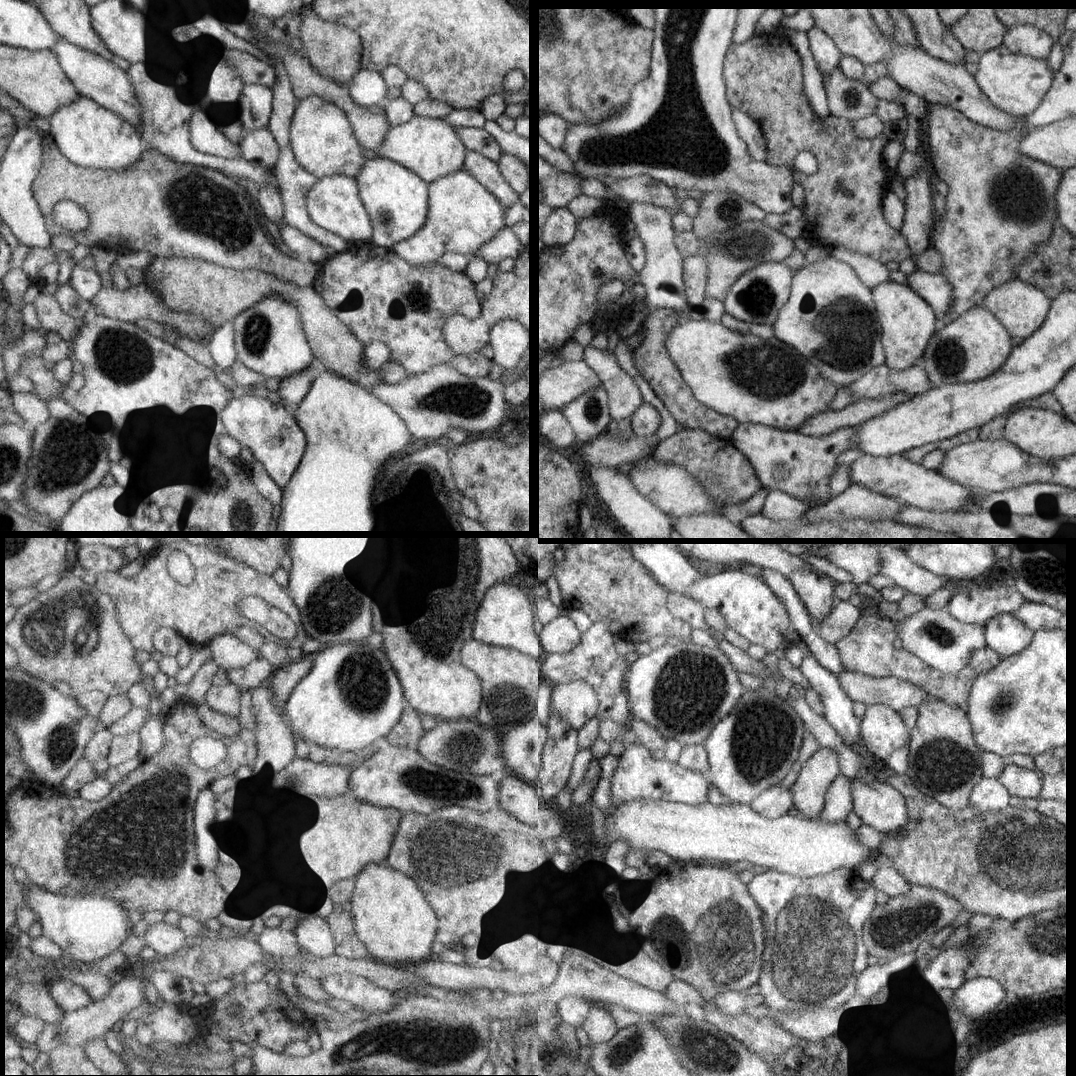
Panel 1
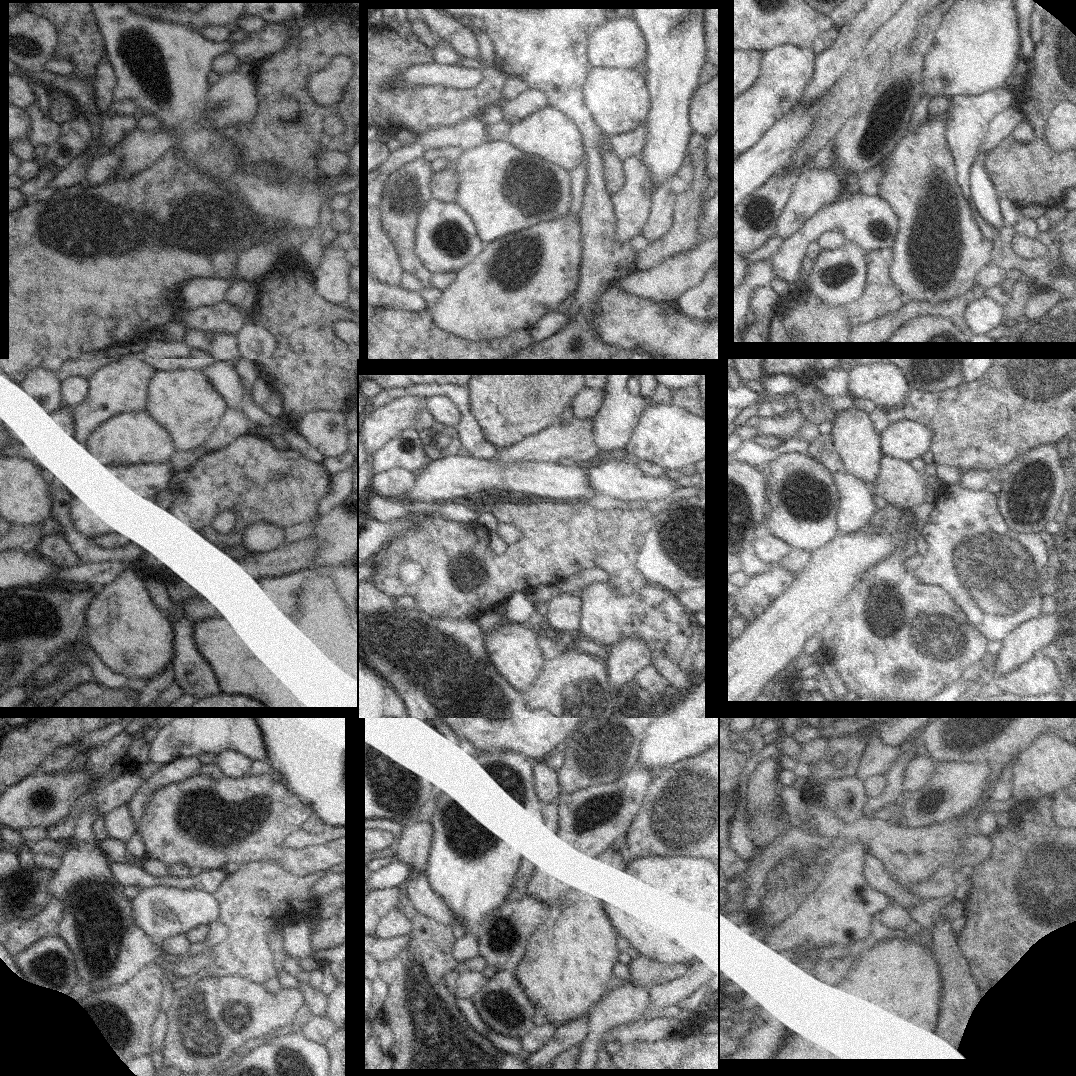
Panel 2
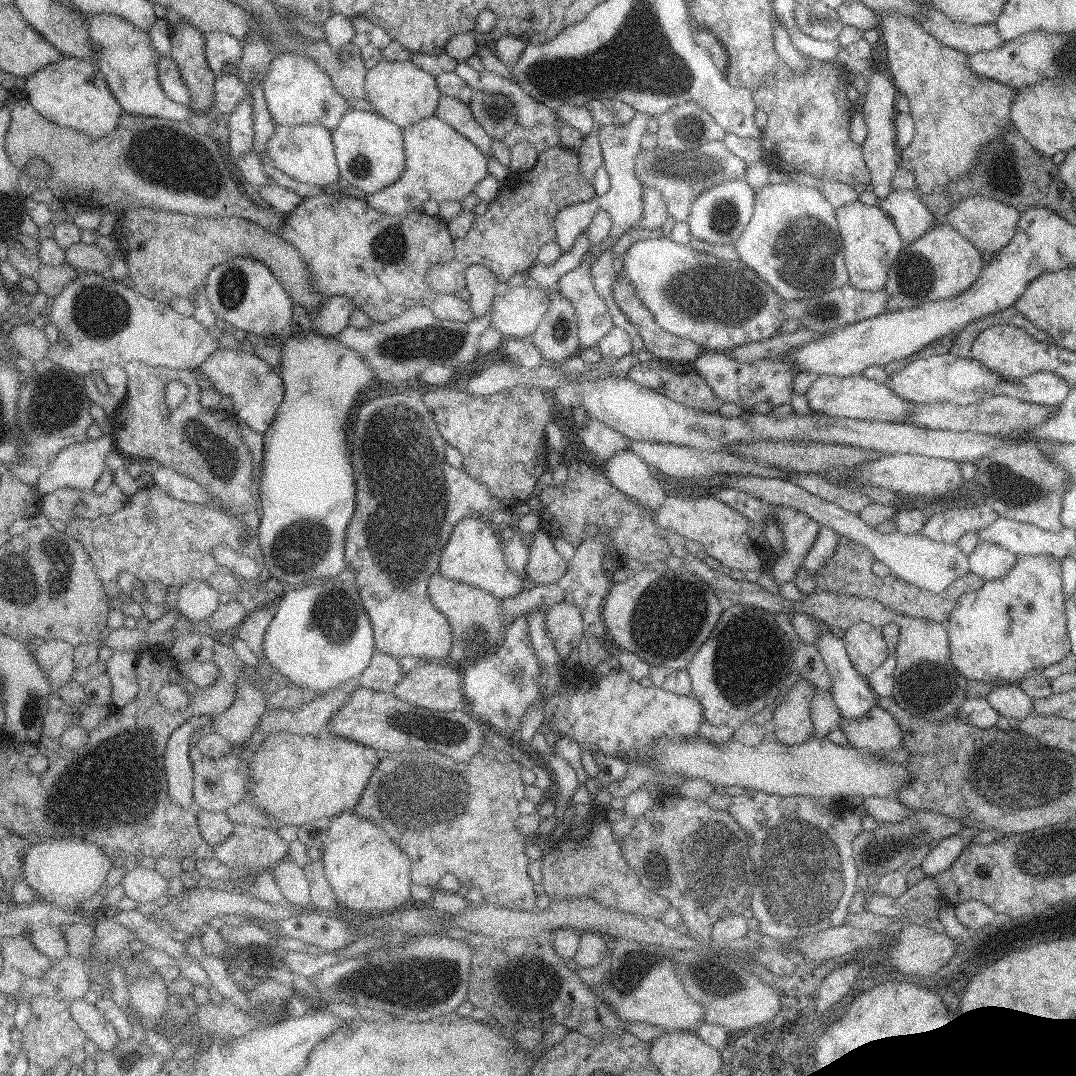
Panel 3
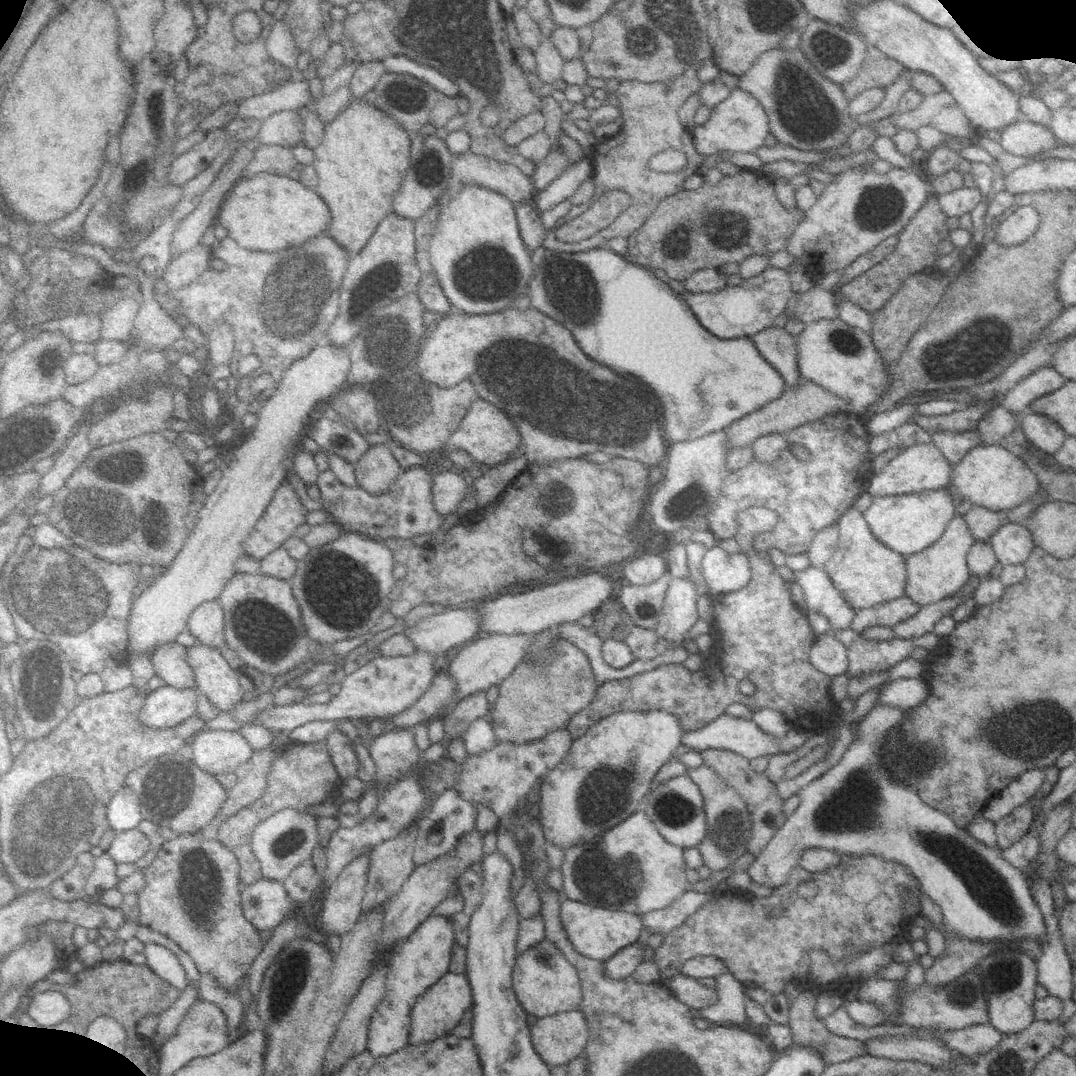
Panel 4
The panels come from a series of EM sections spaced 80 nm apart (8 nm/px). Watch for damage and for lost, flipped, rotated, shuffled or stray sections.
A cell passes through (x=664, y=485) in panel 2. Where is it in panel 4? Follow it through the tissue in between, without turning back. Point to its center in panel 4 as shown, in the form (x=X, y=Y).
(x=435, y=633)

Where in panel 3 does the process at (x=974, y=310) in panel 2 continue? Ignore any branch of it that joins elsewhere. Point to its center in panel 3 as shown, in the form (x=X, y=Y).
(x=1008, y=699)

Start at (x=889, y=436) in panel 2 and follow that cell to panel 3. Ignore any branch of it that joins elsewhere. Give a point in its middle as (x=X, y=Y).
(x=879, y=732)

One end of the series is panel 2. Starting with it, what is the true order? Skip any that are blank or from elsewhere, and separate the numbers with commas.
2, 4, 1, 3

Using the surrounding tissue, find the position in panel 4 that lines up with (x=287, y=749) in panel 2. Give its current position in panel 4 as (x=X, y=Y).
(x=660, y=309)

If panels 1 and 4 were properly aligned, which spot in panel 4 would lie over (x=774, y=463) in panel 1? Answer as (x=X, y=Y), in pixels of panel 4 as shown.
(x=523, y=753)

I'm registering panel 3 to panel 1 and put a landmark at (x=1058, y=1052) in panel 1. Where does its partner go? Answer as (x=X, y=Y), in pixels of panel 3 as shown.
(x=1050, y=971)

